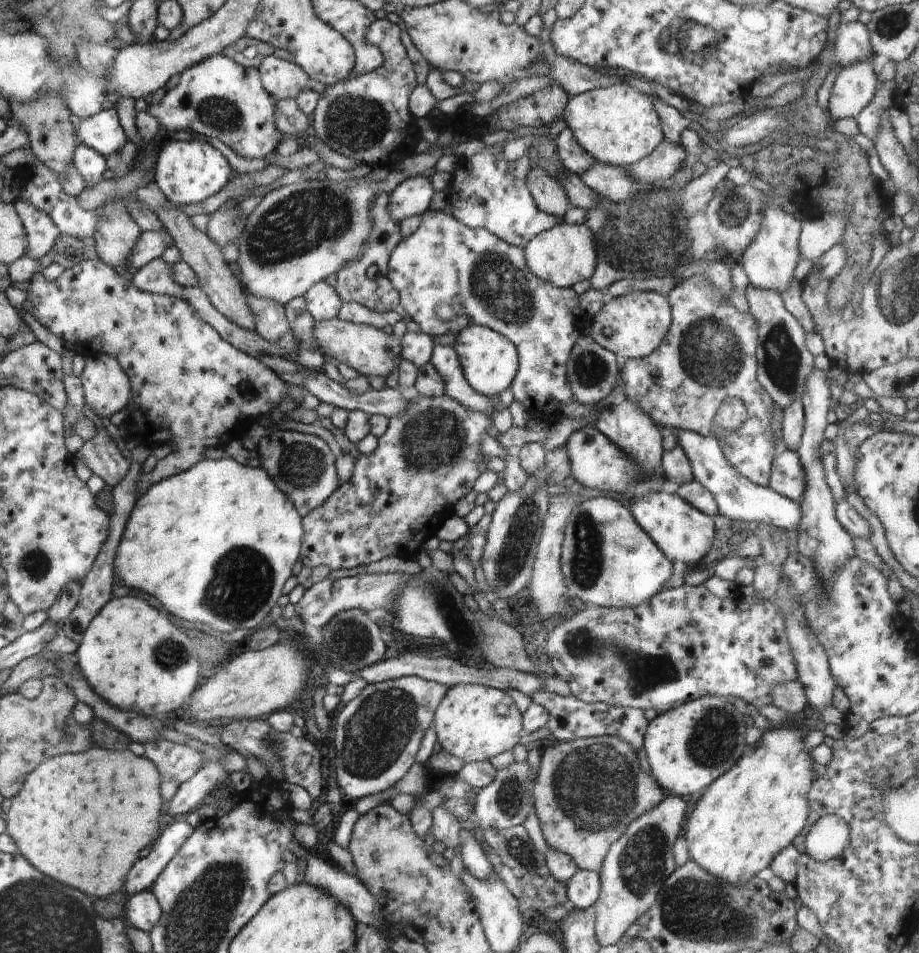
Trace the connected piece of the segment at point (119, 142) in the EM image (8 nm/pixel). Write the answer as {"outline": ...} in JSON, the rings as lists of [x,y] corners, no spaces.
{"outline":[[[111,105],[103,107],[96,116],[81,120],[77,140],[105,157],[119,153],[128,142],[116,109]]]}

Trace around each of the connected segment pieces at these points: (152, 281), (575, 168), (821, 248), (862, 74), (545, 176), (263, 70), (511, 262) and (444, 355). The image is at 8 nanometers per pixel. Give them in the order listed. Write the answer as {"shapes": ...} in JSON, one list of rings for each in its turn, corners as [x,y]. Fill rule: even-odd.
{"shapes":[[[[161,258],[146,263],[130,277],[138,290],[150,294],[168,295],[182,299],[181,290],[184,287],[174,282],[169,264],[165,263]]],[[[567,127],[557,136],[556,152],[566,171],[582,176],[595,162],[595,158],[588,154],[575,141],[572,131]]],[[[845,215],[805,218],[799,234],[799,258],[815,263],[830,247],[840,242],[846,221]]],[[[873,56],[842,67],[831,89],[827,111],[833,121],[856,118],[874,98],[880,77],[874,71]]],[[[538,165],[532,166],[527,172],[525,185],[538,208],[549,215],[562,219],[568,209],[572,207],[563,186]]],[[[269,55],[258,70],[264,90],[276,100],[296,99],[301,90],[312,89],[309,76],[295,62]]],[[[428,209],[424,214],[421,214],[422,220],[419,222],[418,228],[416,229],[416,232],[414,234],[411,234],[408,238],[402,239],[398,246],[391,252],[389,261],[388,261],[388,272],[386,273],[387,279],[394,285],[394,288],[399,292],[399,300],[400,300],[400,307],[403,308],[404,312],[408,312],[410,314],[411,320],[415,320],[415,322],[418,323],[418,326],[420,326],[420,330],[422,333],[426,333],[428,336],[436,337],[440,334],[446,334],[448,331],[452,334],[456,334],[459,330],[462,330],[464,327],[467,327],[468,325],[482,325],[488,328],[491,328],[492,330],[495,330],[496,332],[499,332],[500,334],[503,334],[510,342],[514,343],[514,346],[517,348],[518,353],[518,360],[519,360],[519,367],[518,372],[516,373],[516,376],[514,377],[514,380],[512,381],[512,384],[509,386],[510,390],[512,390],[512,394],[514,394],[514,398],[518,404],[523,404],[525,406],[525,409],[527,412],[531,415],[531,418],[534,420],[539,420],[541,416],[544,414],[548,414],[550,416],[553,413],[559,413],[560,416],[558,418],[561,418],[557,422],[561,421],[563,418],[573,418],[574,420],[586,420],[586,422],[589,422],[590,425],[596,426],[596,422],[599,418],[599,415],[601,414],[602,410],[595,409],[596,405],[590,406],[590,405],[583,405],[582,403],[576,403],[573,400],[573,394],[571,393],[571,388],[567,379],[567,362],[570,358],[570,353],[572,348],[574,348],[574,344],[576,344],[576,339],[580,338],[582,334],[584,334],[584,330],[590,326],[591,323],[591,317],[586,313],[586,311],[579,305],[579,296],[576,294],[575,291],[573,291],[572,287],[570,288],[560,288],[555,287],[554,285],[551,285],[550,282],[543,281],[541,278],[538,278],[529,268],[526,264],[524,249],[522,247],[508,244],[507,242],[504,242],[502,239],[499,239],[497,236],[494,236],[491,232],[488,232],[485,228],[479,228],[479,229],[473,229],[469,226],[466,226],[465,224],[462,224],[457,218],[454,218],[451,214],[445,214],[443,211],[435,211]],[[452,302],[460,302],[460,308],[454,308],[452,307]]],[[[434,346],[430,364],[434,365],[438,374],[441,374],[445,386],[444,395],[449,396],[452,400],[457,400],[470,410],[484,413],[491,418],[494,402],[486,395],[476,392],[468,384],[457,354],[451,346]]]]}

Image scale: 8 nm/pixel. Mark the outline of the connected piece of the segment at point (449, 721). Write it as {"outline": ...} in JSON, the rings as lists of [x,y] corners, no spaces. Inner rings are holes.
{"outline":[[[454,685],[441,698],[433,725],[440,746],[465,763],[490,761],[506,750],[513,750],[524,731],[523,715],[506,691],[482,685]],[[496,706],[508,706],[506,714],[498,714]]]}

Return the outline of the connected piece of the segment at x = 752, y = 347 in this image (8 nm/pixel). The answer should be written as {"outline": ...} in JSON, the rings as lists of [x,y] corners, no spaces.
{"outline":[[[696,273],[669,292],[666,297],[670,303],[671,323],[660,346],[646,358],[628,359],[621,363],[624,396],[636,403],[656,425],[692,431],[702,436],[710,433],[712,420],[726,398],[741,400],[748,418],[738,430],[724,435],[720,440],[721,449],[730,466],[743,477],[761,487],[768,487],[778,443],[769,431],[774,402],[757,379],[758,324],[751,314],[739,312],[732,304],[718,304],[711,294],[712,287],[703,274]]]}

